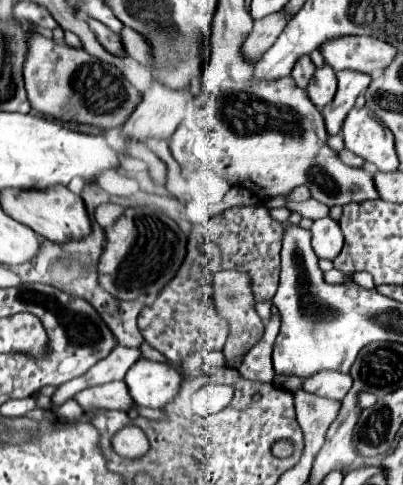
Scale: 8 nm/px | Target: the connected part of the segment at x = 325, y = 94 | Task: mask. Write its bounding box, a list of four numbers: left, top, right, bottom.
[307,64,337,110]

